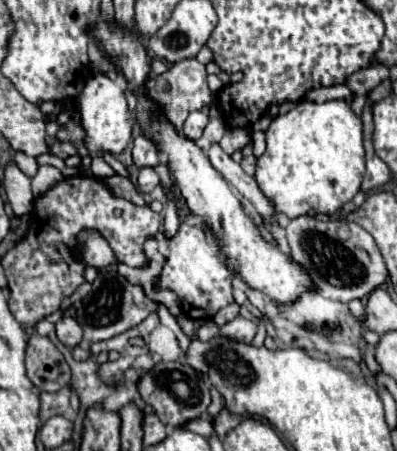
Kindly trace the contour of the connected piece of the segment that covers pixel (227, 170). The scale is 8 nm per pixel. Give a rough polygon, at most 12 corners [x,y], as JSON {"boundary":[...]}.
{"boundary":[[218,143],[208,149],[244,210],[289,255],[286,231],[256,181]]}

